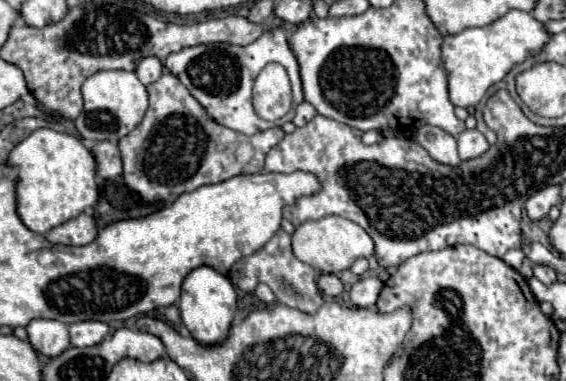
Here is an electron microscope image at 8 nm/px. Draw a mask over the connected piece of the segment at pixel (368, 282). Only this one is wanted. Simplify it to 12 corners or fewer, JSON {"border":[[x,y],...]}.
{"border":[[377,276],[361,278],[349,298],[359,308],[373,308],[383,282]]}

